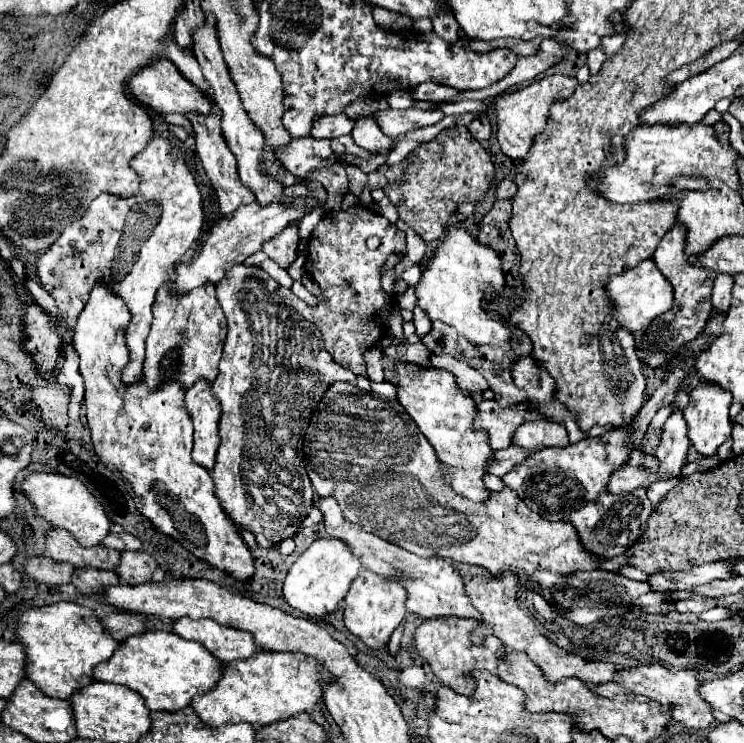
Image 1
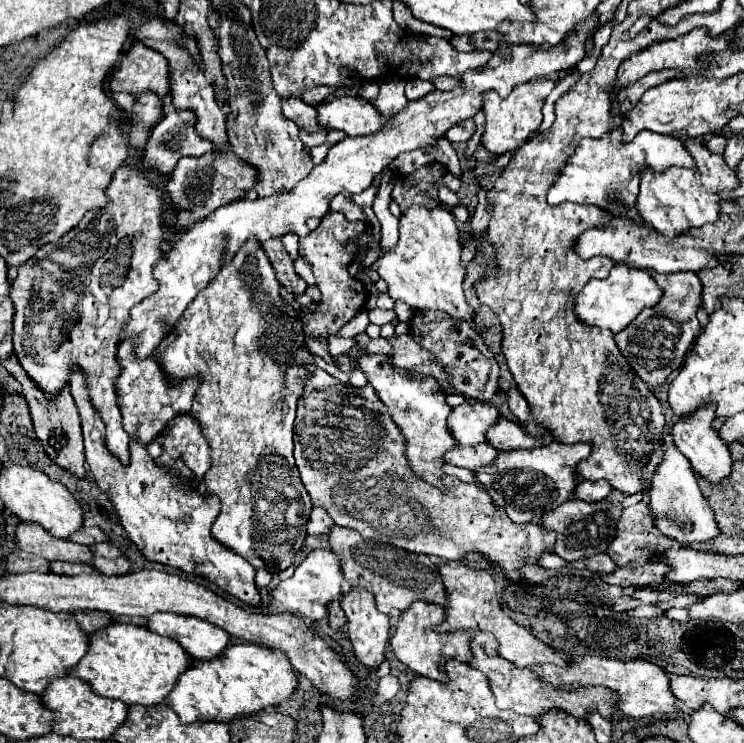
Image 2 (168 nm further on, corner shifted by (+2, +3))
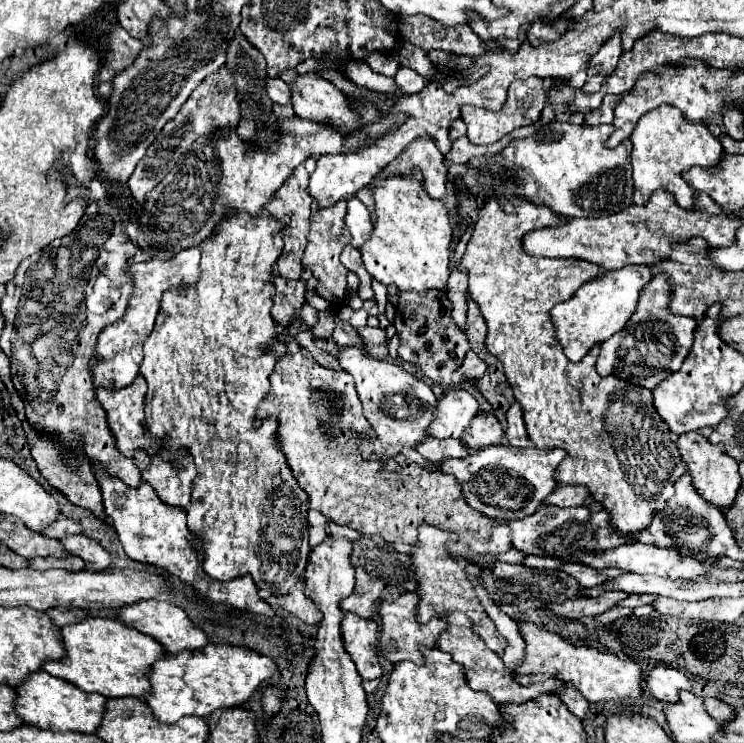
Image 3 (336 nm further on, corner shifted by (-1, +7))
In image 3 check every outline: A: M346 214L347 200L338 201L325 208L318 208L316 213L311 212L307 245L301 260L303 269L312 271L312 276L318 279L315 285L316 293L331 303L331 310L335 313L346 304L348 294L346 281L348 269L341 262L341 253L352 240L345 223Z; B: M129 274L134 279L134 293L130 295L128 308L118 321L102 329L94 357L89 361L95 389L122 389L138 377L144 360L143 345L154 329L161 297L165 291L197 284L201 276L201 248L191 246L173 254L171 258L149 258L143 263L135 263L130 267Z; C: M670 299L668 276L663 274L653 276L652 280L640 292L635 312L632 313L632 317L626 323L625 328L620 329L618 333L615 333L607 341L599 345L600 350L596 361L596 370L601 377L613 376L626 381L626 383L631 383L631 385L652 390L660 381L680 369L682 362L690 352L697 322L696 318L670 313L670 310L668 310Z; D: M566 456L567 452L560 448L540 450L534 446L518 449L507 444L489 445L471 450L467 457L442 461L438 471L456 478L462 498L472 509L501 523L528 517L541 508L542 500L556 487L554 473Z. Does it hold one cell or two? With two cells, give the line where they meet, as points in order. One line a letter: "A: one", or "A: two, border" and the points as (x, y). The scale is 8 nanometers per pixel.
A: one
B: one
C: one
D: one

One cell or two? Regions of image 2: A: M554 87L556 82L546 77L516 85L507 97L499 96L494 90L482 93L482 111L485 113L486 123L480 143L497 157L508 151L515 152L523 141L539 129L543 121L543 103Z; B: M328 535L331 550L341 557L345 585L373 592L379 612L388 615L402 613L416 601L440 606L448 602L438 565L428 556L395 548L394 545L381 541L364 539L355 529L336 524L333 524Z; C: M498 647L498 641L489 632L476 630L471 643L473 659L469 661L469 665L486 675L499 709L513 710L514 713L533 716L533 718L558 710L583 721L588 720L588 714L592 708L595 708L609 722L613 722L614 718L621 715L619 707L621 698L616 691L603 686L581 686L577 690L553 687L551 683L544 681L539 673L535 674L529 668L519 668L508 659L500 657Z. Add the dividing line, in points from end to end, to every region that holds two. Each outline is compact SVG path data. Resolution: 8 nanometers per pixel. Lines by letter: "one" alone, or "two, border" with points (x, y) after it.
A: one
B: one
C: one

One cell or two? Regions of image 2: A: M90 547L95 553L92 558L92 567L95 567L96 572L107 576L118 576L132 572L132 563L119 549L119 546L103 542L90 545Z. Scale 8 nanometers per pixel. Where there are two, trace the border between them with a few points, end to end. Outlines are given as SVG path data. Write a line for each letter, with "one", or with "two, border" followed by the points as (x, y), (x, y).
A: one

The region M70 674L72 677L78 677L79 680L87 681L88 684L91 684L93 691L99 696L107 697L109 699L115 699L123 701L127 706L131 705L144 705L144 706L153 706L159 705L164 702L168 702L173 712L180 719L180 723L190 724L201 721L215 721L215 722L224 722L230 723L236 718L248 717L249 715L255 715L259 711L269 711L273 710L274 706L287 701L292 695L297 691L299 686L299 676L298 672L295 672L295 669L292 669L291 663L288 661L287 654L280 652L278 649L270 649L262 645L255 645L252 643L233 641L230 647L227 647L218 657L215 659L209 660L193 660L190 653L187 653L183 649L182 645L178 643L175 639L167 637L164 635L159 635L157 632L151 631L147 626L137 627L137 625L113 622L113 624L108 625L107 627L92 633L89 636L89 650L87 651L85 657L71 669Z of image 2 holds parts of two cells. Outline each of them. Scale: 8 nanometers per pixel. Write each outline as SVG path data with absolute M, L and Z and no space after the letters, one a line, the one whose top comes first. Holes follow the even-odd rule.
M113 622L89 636L89 650L71 669L72 677L87 681L99 696L123 701L127 706L153 706L166 702L179 675L194 660L175 639L151 631L147 626Z
M233 641L218 657L194 660L185 673L179 675L166 702L180 719L190 724L201 721L230 723L236 718L273 710L297 691L299 676L292 669L287 654L262 645Z

